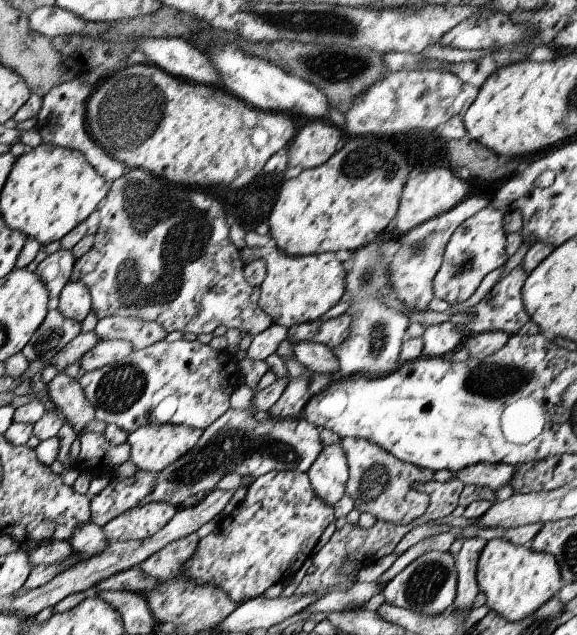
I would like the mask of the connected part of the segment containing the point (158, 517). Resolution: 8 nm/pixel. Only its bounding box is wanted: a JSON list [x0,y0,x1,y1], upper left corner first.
[102,502,178,544]

